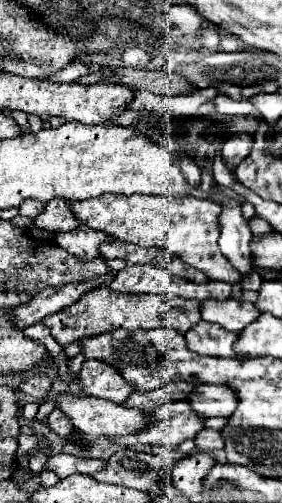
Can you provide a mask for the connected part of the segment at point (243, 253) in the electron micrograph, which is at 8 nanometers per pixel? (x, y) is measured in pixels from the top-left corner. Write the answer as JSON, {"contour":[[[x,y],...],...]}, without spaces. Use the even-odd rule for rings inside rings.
{"contour":[[[229,200],[229,210],[221,212],[219,218],[221,236],[219,236],[219,248],[225,252],[225,258],[241,272],[247,274],[251,270],[249,254],[251,254],[251,230],[245,224],[245,218],[241,214],[241,204]]]}

